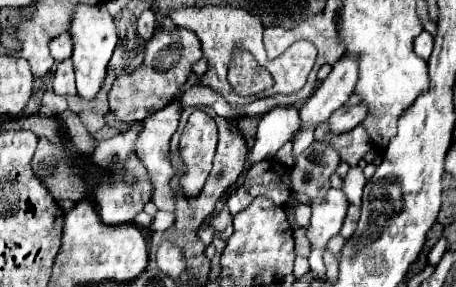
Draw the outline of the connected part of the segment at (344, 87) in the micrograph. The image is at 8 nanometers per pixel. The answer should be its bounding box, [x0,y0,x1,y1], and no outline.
[292,57,358,143]

